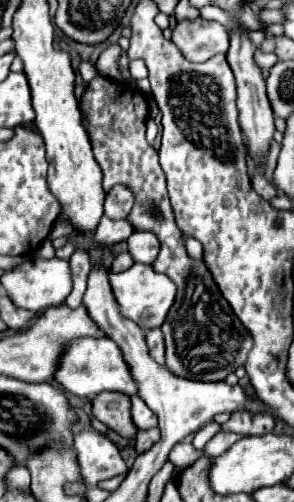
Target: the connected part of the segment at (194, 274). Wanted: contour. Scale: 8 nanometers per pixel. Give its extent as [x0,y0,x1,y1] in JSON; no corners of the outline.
[80,73,252,381]

